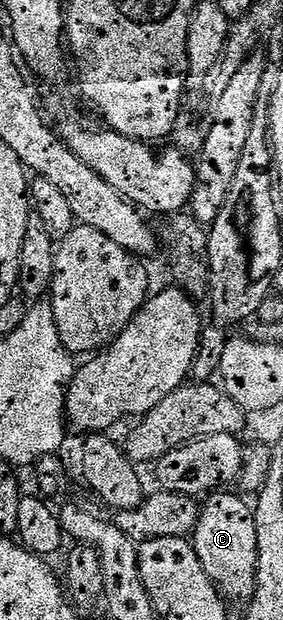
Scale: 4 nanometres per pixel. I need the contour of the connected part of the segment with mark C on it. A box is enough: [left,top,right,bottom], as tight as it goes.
[190,490,258,601]

